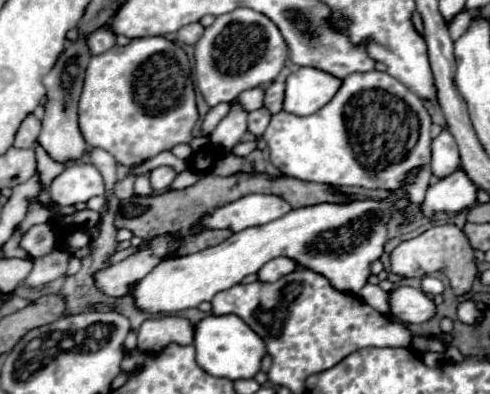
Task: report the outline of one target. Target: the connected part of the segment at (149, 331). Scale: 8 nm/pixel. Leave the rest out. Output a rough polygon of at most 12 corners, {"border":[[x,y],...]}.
{"border":[[164,315],[142,323],[138,347],[160,351],[168,343],[190,345],[194,325]]}

